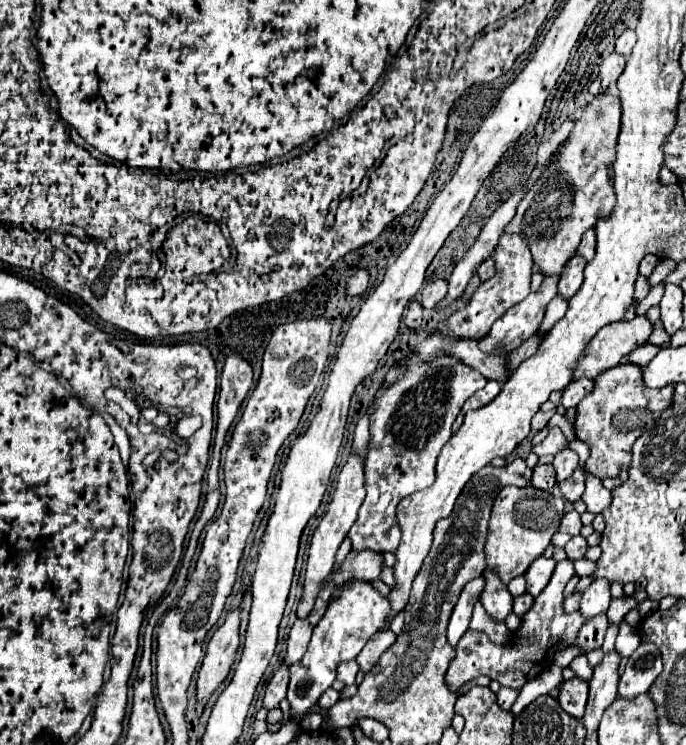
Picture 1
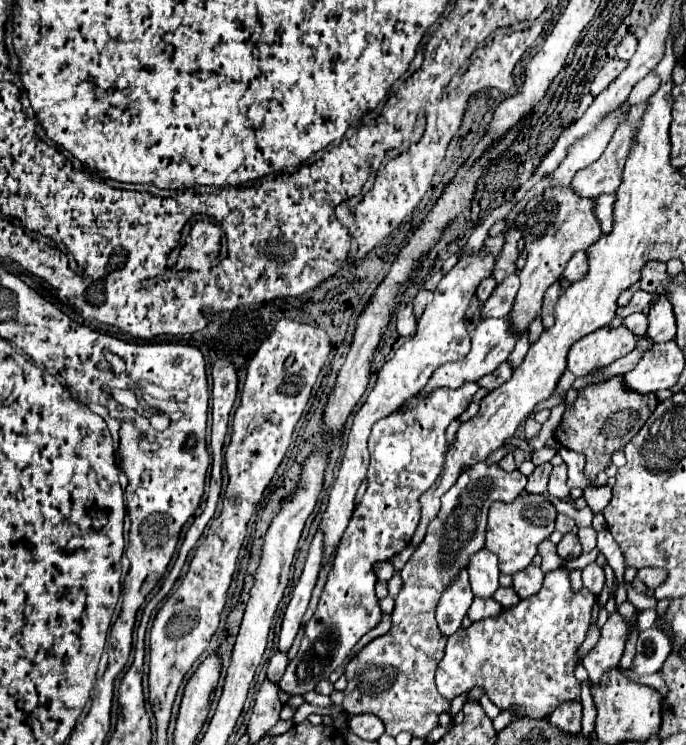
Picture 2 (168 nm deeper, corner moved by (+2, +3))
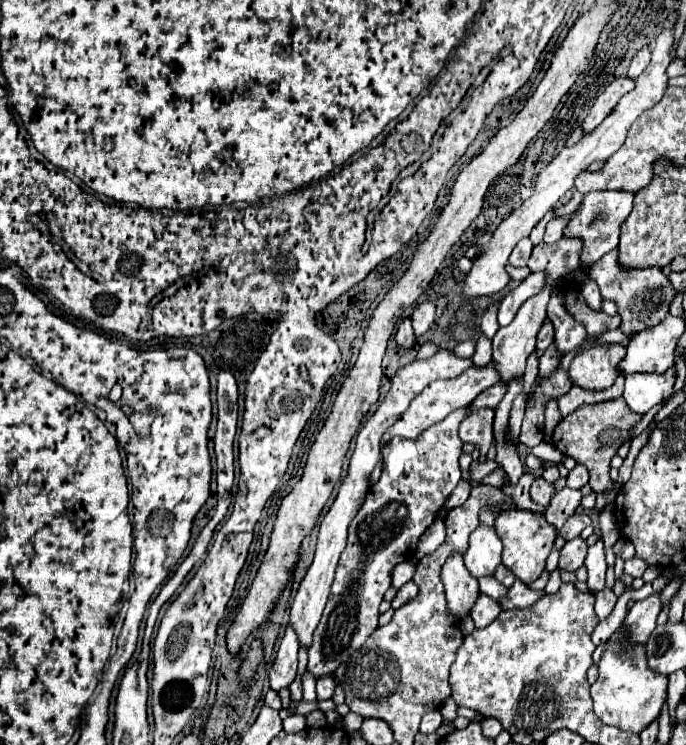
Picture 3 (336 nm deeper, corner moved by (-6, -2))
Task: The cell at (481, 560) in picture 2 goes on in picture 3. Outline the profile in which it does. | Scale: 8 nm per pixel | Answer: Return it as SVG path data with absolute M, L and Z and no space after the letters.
M492 509L482 511L480 527L470 535L470 547L464 553L464 565L472 577L494 577L494 571L502 563L502 541L494 531L496 513Z

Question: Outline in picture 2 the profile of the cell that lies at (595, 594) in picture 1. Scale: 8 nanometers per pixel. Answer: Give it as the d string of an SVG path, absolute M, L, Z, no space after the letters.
M590 562L582 570L582 582L590 592L600 594L600 590L604 588L604 570L602 570L602 566L598 562Z

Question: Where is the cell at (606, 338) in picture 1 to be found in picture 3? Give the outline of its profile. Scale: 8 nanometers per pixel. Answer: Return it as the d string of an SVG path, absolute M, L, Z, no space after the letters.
M618 343L594 345L580 351L570 363L570 379L582 389L608 389L618 377L618 365L626 357L626 347Z

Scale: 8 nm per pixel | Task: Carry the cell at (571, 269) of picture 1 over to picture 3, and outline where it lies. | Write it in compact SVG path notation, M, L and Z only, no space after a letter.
M546 319L546 323L542 325L542 329L538 333L538 343L536 343L538 355L542 355L552 343L554 343L554 325L552 325L550 319Z

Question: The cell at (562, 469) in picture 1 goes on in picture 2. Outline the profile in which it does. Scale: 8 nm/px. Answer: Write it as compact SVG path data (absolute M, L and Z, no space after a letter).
M556 466L552 470L550 482L548 482L548 494L556 496L556 498L566 498L570 494L570 488L566 484L566 466Z

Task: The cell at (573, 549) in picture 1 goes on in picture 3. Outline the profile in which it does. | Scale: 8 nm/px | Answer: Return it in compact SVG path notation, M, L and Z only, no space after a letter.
M576 537L572 541L566 541L566 545L560 551L560 567L566 571L576 571L584 565L586 559L586 541L582 537Z

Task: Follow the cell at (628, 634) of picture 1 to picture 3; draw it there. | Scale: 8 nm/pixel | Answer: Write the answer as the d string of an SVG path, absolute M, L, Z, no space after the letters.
M632 557L632 559L624 561L624 571L633 578L641 578L644 571L646 571L646 567L648 565L642 559L638 559L638 557Z

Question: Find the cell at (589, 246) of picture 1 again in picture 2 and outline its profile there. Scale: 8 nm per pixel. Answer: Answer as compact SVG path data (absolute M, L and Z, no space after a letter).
M584 252L574 254L574 256L568 260L562 276L564 276L566 280L570 280L570 282L582 280L582 278L586 276L586 254L584 254Z

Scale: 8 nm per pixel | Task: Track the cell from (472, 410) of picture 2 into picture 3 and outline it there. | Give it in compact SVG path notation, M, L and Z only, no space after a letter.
M478 409L472 415L468 415L460 423L460 439L464 443L478 445L480 451L488 451L488 447L494 443L492 435L492 421L494 421L494 409Z

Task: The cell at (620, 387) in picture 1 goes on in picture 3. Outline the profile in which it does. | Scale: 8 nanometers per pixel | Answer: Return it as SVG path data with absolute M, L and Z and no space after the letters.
M622 397L612 399L612 401L602 401L594 405L582 405L578 407L572 415L564 417L554 433L552 433L552 443L554 447L572 457L576 463L582 463L590 471L590 487L594 493L602 493L608 489L618 489L618 485L612 485L610 481L610 459L616 455L618 447L622 443L632 441L632 427L642 419L640 413L630 413L626 409L626 401Z

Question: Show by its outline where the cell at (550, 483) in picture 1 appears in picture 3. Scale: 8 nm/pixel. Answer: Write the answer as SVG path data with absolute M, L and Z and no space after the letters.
M536 477L536 481L532 483L532 489L530 489L530 497L534 503L538 505L548 505L552 495L554 495L554 483L546 481L544 477Z

